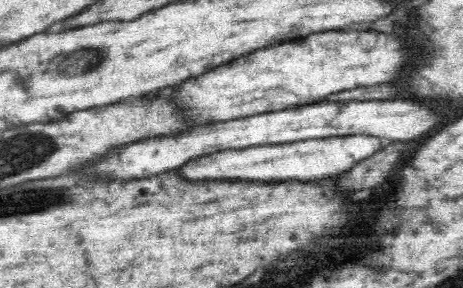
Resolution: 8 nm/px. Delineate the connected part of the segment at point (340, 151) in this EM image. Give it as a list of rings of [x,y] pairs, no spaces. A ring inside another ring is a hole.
[[[357,134],[357,136],[337,136],[323,140],[305,140],[293,144],[275,144],[275,146],[253,146],[243,150],[223,150],[207,156],[189,160],[181,168],[181,174],[191,180],[215,180],[215,178],[243,178],[243,180],[313,180],[329,174],[341,174],[351,170],[355,164],[373,156],[383,149],[379,137]]]

